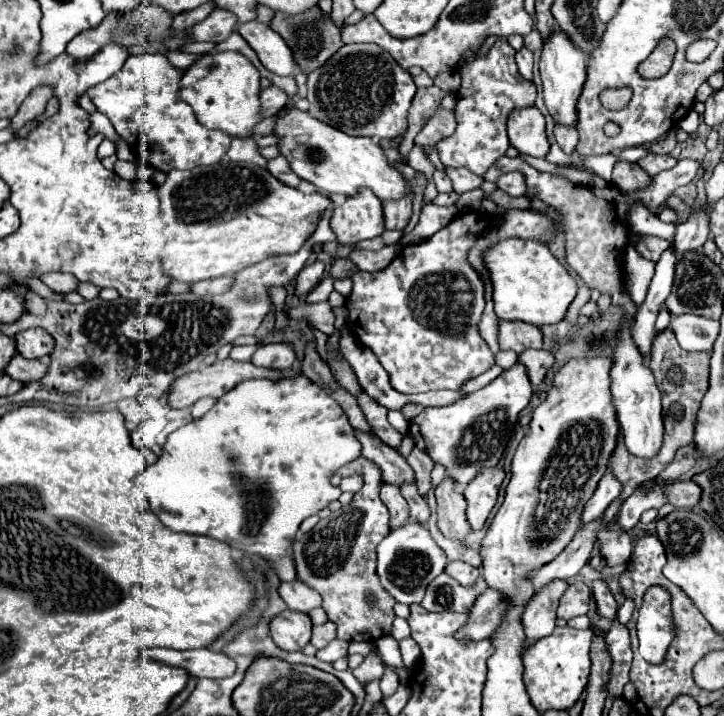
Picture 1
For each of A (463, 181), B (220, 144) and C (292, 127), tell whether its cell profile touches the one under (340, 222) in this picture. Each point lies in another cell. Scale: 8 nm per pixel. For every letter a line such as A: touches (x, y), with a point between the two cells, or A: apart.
A: apart
B: apart
C: touches (360, 191)

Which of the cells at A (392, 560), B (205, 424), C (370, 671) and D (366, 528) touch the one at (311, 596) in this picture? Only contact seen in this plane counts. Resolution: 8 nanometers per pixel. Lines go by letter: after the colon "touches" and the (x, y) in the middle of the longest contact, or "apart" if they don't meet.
A: apart
B: touches (289, 581)
C: apart
D: touches (311, 588)

